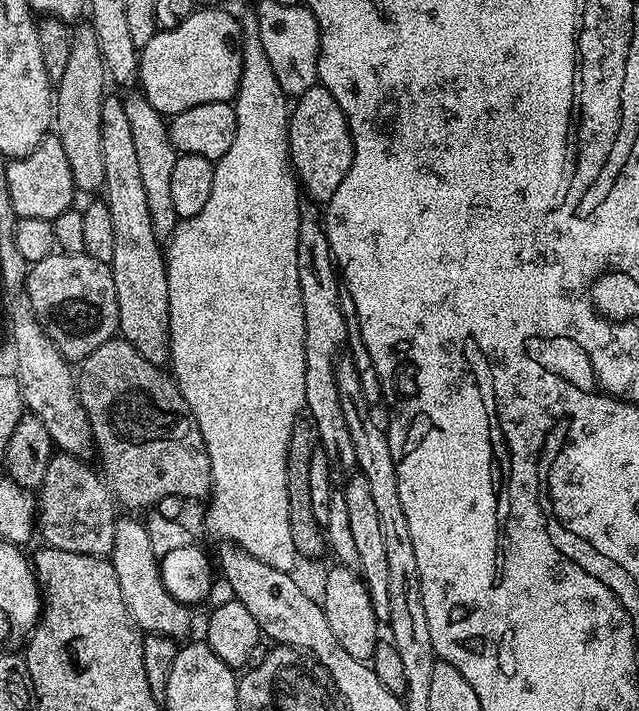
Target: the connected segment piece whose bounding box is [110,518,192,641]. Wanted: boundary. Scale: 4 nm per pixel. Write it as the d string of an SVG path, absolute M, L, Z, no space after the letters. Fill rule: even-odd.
M117 519L114 530L114 546L110 553L114 574L118 574L118 587L122 589L122 602L141 633L168 636L179 641L192 628L189 605L179 604L167 593L160 577L160 561L150 546L150 537L145 525L138 519Z

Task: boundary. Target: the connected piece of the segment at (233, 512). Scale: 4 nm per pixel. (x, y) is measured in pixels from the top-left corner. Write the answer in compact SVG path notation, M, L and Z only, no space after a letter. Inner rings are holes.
M255 10L239 13L240 29L244 37L242 38L242 78L240 85L236 91L236 99L234 107L236 110L236 133L234 134L234 143L231 144L230 150L226 150L226 154L222 154L222 158L215 161L216 169L214 170L214 187L210 190L210 198L206 201L206 206L202 206L202 210L197 216L191 216L188 220L180 220L176 229L172 232L171 238L166 242L166 263L168 265L168 301L170 302L170 372L174 377L180 393L186 398L186 402L190 406L190 410L194 414L194 418L198 422L198 430L202 430L202 438L206 442L206 450L210 458L210 470L212 471L212 486L214 491L211 493L210 501L212 505L208 508L208 528L219 539L224 542L231 542L239 546L242 550L246 550L254 558L258 558L262 562L266 562L270 566L274 566L274 570L282 570L291 573L293 567L298 563L298 557L294 550L294 541L290 539L290 510L288 509L288 491L286 490L286 454L290 446L290 434L294 430L294 426L301 419L302 413L305 411L304 403L306 402L306 318L302 318L302 290L298 286L298 222L300 221L300 205L302 203L302 192L298 187L298 181L295 171L292 167L292 161L288 159L288 118L290 115L290 97L284 93L282 86L278 86L278 78L274 78L274 70L270 66L270 58L266 58L266 50L262 46L262 37L258 35L258 14Z

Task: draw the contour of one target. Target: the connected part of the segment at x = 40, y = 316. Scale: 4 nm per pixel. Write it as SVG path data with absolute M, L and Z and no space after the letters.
M53 254L28 269L26 303L56 349L69 362L85 360L102 342L117 335L118 290L114 290L114 274L106 262L89 256Z

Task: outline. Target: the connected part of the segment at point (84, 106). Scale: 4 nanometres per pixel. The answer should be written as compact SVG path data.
M84 26L71 33L72 49L70 59L66 65L66 71L54 88L54 134L62 142L62 151L66 153L66 159L70 161L70 174L74 174L74 182L81 193L99 193L104 187L106 178L105 163L102 162L102 106L106 89L106 69L104 59L98 50L98 38L90 26Z

